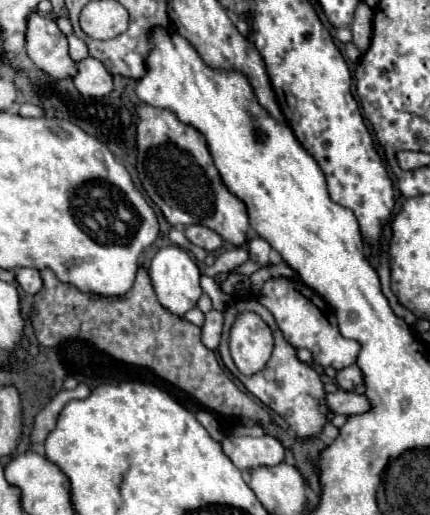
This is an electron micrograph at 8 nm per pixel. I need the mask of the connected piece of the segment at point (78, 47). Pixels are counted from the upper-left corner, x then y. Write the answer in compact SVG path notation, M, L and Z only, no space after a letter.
M69 34L69 56L75 60L75 62L81 62L89 56L89 50L87 50L87 44L83 40L79 40L75 34Z

